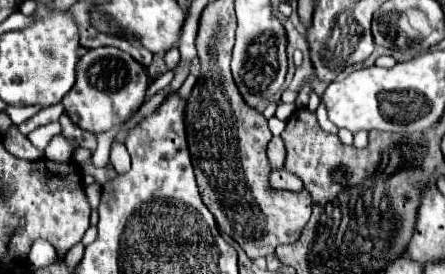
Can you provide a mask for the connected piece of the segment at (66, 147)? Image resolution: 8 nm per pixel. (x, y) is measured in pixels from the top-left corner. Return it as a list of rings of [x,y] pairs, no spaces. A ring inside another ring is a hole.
[[[54,136],[44,152],[44,156],[52,162],[70,162],[72,154],[74,154],[74,148],[64,136]]]

